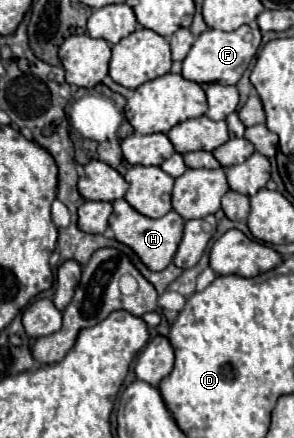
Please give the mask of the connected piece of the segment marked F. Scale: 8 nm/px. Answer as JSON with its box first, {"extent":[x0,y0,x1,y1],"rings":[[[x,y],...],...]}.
{"extent":[181,25,261,85],"rings":[[[241,25],[239,29],[235,29],[231,33],[217,31],[217,29],[207,29],[203,35],[197,37],[189,55],[185,57],[181,75],[189,81],[199,83],[199,85],[203,85],[203,83],[237,85],[237,81],[241,79],[241,75],[249,67],[251,59],[255,57],[259,45],[261,45],[261,31],[253,29],[249,25]]]}

